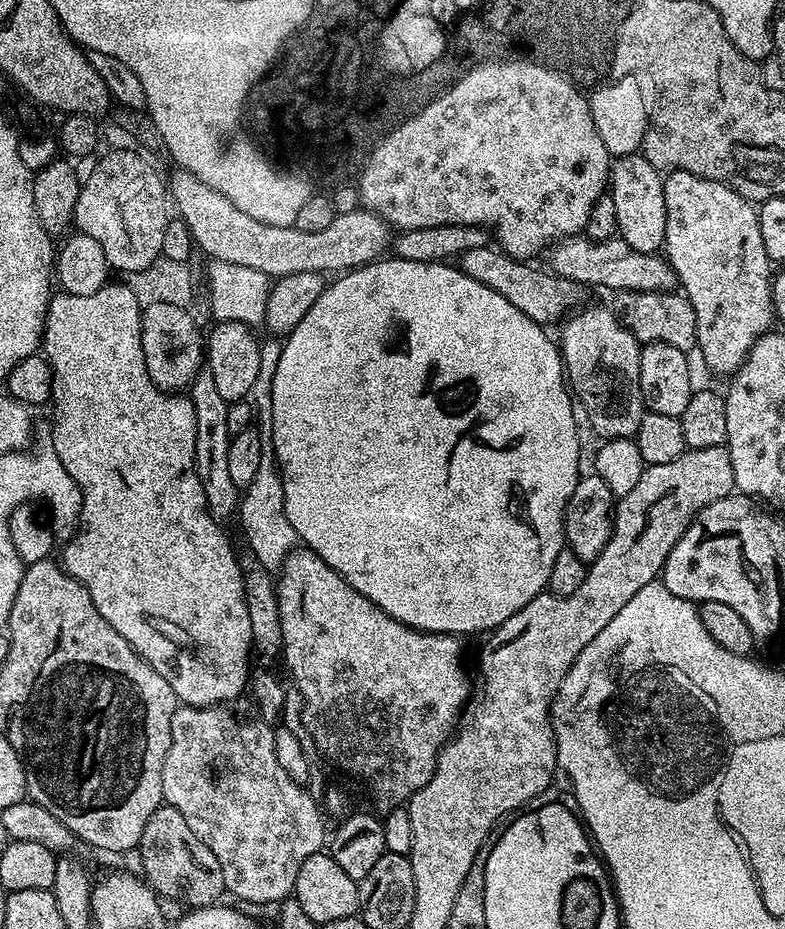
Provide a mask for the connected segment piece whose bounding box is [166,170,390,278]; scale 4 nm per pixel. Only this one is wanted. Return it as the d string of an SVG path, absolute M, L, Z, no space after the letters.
M181 170L174 171L166 188L175 211L176 208L180 211L177 212L179 219L184 220L190 230L193 245L205 257L234 262L234 266L250 266L250 270L262 270L262 274L270 278L303 272L343 274L381 259L387 253L384 251L390 248L390 226L373 213L350 213L346 218L340 214L340 220L330 222L326 230L306 234L306 230L298 230L295 226L270 226L250 218L250 214L238 210L230 198L218 194L218 190L202 181L185 176Z

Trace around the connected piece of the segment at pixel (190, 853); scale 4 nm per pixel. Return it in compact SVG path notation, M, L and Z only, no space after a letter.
M161 806L158 810L154 810L154 814L150 814L150 818L146 822L146 830L142 830L142 838L138 845L139 852L140 864L144 867L143 879L147 880L148 885L156 891L156 895L165 901L177 900L178 903L185 904L183 906L185 909L191 910L211 908L221 899L220 895L225 895L222 866L218 866L218 858L214 858L210 846L206 846L206 842L202 842L202 838L198 838L198 834L194 834L194 830L190 830L186 818L182 818L182 814L178 814L178 810Z

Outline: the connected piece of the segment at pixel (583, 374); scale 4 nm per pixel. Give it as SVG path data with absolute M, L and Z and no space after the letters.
M600 304L588 307L573 311L559 329L558 347L564 361L566 383L594 435L600 436L601 441L631 440L646 411L642 390L638 386L642 345L626 326L622 326L611 307L604 305L603 308Z

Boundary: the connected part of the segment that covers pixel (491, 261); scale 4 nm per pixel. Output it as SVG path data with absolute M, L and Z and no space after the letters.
M478 246L478 250L466 250L462 257L462 270L467 276L474 278L474 282L482 282L482 286L498 290L498 294L502 294L506 302L511 302L518 310L522 310L522 314L526 314L526 318L530 318L535 324L559 325L573 309L585 303L585 285L570 278L556 276L543 267L535 268L534 265L532 262L515 260L496 246Z

